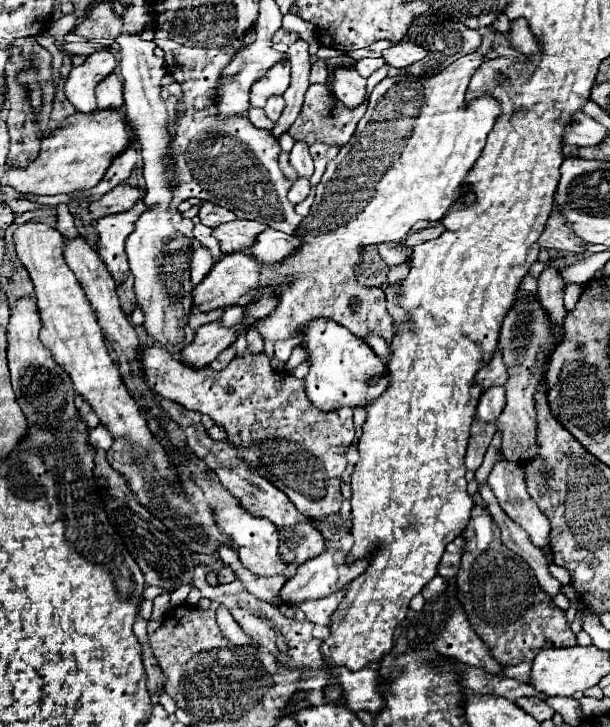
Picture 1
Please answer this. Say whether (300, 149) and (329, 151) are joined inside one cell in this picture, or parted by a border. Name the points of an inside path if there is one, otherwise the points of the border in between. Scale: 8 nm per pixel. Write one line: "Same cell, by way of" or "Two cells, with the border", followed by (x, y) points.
Two cells, with the border (309, 146), (309, 152), (312, 156), (315, 165), (314, 174), (310, 180)

